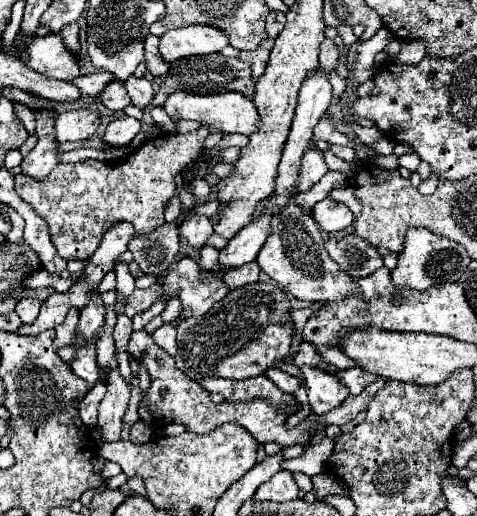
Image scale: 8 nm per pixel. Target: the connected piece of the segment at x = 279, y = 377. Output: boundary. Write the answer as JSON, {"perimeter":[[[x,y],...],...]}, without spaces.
{"perimeter":[[[271,367],[269,371],[265,371],[265,377],[269,377],[285,393],[291,393],[293,395],[299,389],[299,379],[293,377],[293,375],[287,375],[279,367]]]}

